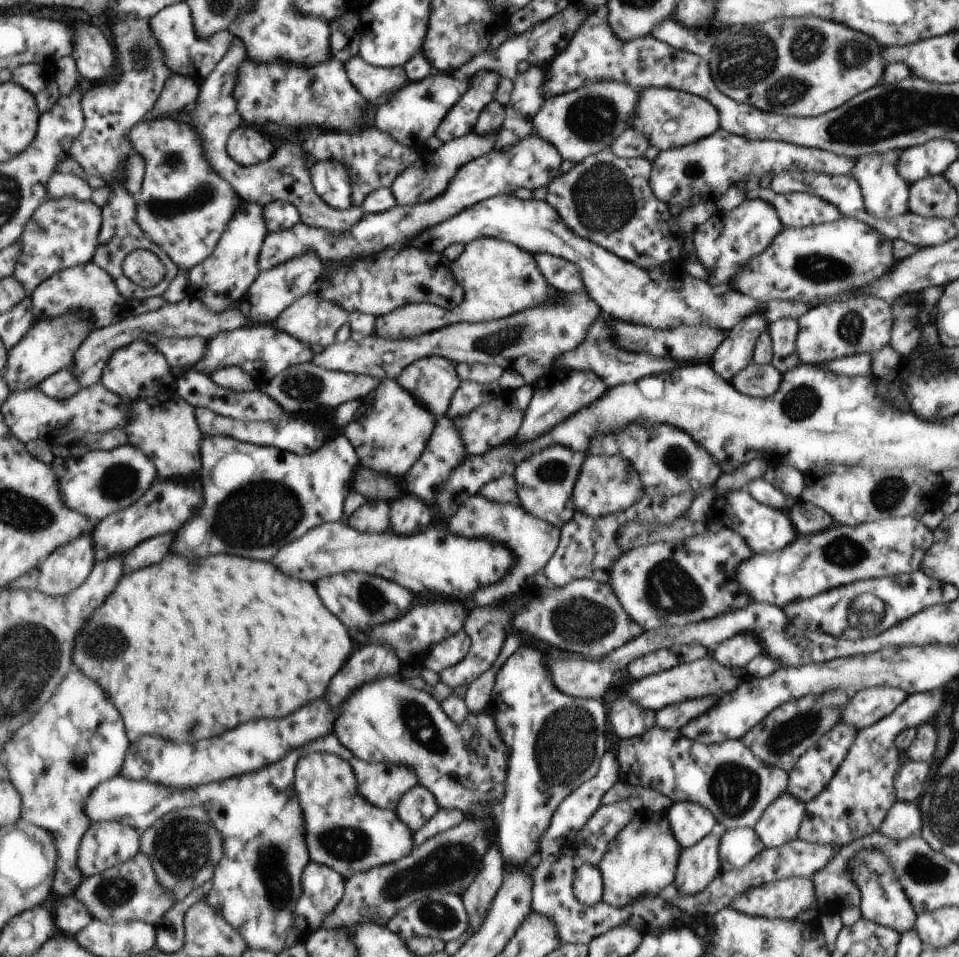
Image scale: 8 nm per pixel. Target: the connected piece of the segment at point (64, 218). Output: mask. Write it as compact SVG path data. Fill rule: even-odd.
M75 197L48 198L21 238L23 256L14 276L32 295L58 272L92 263L101 244L103 220L103 208L94 202Z

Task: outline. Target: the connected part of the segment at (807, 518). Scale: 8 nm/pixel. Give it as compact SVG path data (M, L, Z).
M803 500L796 501L789 509L799 535L816 535L835 524L824 509Z

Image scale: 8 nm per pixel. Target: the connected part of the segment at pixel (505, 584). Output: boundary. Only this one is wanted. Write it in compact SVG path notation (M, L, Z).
M478 494L466 500L456 514L448 518L447 522L446 530L454 535L468 536L468 538L492 538L494 541L500 540L506 546L510 546L518 556L518 568L514 566L510 576L506 576L506 580L502 580L496 586L478 588L478 592L473 594L472 598L478 606L498 604L506 596L513 595L516 590L520 590L528 578L532 578L542 568L546 567L546 564L554 555L555 549L558 548L561 538L560 527L553 526L525 512L520 505L489 502Z

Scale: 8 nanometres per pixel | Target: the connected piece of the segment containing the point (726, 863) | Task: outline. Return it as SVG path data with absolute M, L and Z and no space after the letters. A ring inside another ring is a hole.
M754 828L728 829L721 838L721 869L730 871L745 866L765 850L765 844Z

